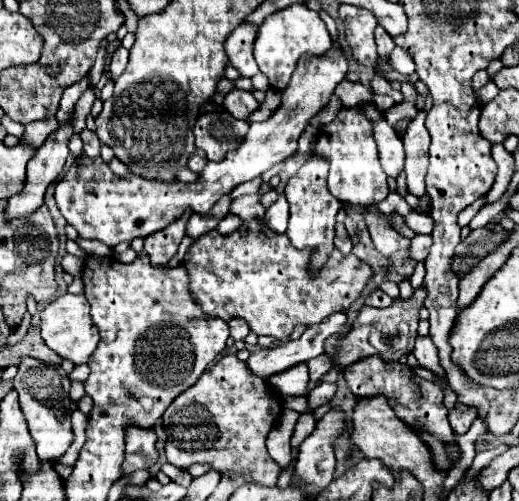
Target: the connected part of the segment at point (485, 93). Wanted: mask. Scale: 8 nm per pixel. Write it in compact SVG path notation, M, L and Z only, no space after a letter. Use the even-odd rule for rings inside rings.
M489 81L484 87L476 92L476 100L480 106L485 105L488 101L491 101L498 95L499 88L493 81Z

